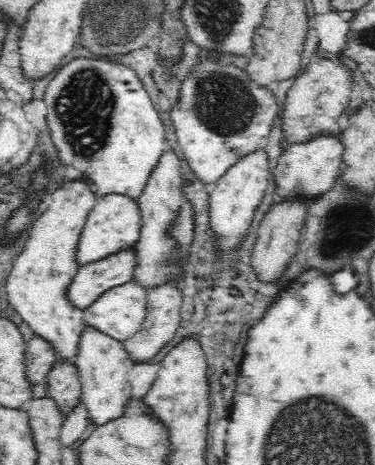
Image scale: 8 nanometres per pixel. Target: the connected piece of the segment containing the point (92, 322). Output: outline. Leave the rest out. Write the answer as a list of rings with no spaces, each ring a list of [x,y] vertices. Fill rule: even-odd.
[[[132,281],[123,282],[102,291],[88,306],[82,310],[82,323],[103,335],[123,341],[138,329],[144,316],[146,306],[146,290]]]

